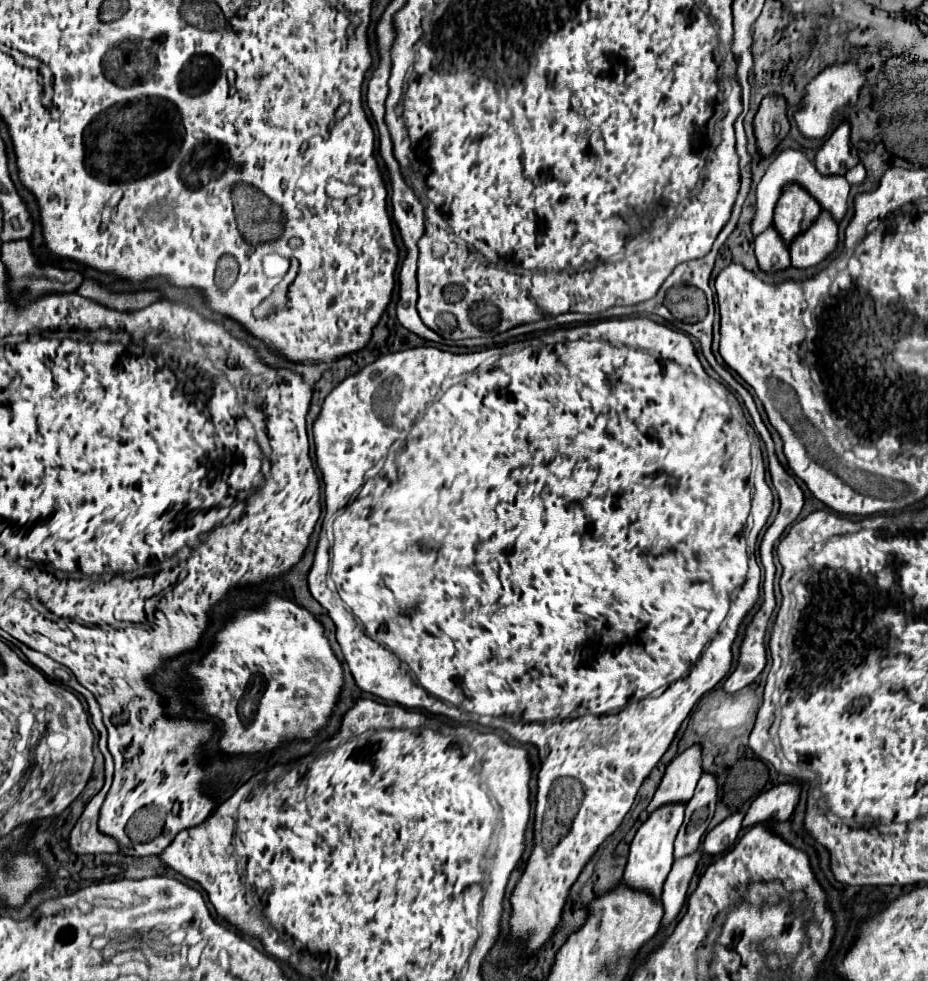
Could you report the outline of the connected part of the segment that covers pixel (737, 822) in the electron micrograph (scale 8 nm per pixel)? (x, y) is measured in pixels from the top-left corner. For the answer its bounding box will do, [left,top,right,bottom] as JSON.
[703,812,743,854]

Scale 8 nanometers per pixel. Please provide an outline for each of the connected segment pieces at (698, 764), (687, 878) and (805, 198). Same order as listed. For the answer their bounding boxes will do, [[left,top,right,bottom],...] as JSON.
[[647,744,703,812],[661,850,701,926],[773,184,821,242]]

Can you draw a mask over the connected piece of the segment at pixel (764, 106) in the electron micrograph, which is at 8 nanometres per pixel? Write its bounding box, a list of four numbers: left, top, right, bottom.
[755,94,789,156]

